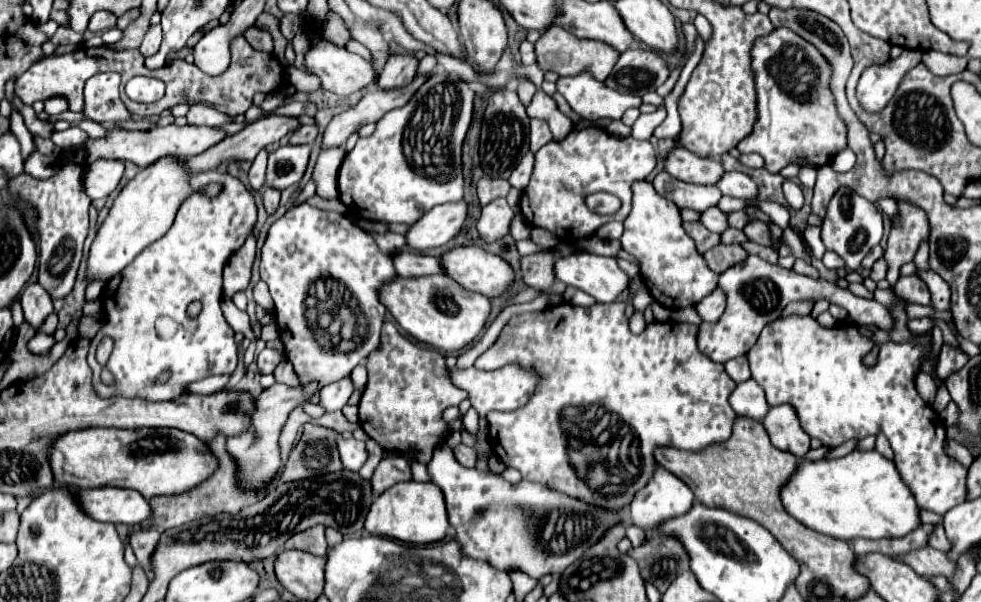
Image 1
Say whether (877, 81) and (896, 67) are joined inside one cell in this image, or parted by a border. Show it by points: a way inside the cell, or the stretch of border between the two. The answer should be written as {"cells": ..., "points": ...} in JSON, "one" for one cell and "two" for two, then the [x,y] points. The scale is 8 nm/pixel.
{"cells":"one","points":[[888,78]]}

